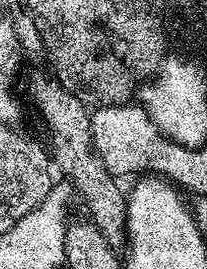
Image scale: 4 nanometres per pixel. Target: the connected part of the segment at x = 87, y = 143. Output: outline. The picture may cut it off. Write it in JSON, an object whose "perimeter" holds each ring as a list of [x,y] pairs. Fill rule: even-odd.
{"perimeter":[[[49,77],[38,78],[34,82],[34,102],[38,105],[38,110],[42,113],[42,122],[46,125],[46,134],[50,137],[48,141],[48,153],[52,159],[53,165],[57,167],[66,178],[70,178],[72,185],[78,189],[80,197],[86,201],[86,206],[90,209],[88,215],[89,221],[94,224],[96,229],[103,233],[104,239],[108,240],[113,250],[121,251],[127,245],[126,236],[126,200],[127,195],[121,190],[119,179],[113,178],[104,168],[104,164],[98,158],[98,152],[94,149],[94,137],[90,131],[91,111],[76,96],[67,92],[57,80],[51,80]]]}

